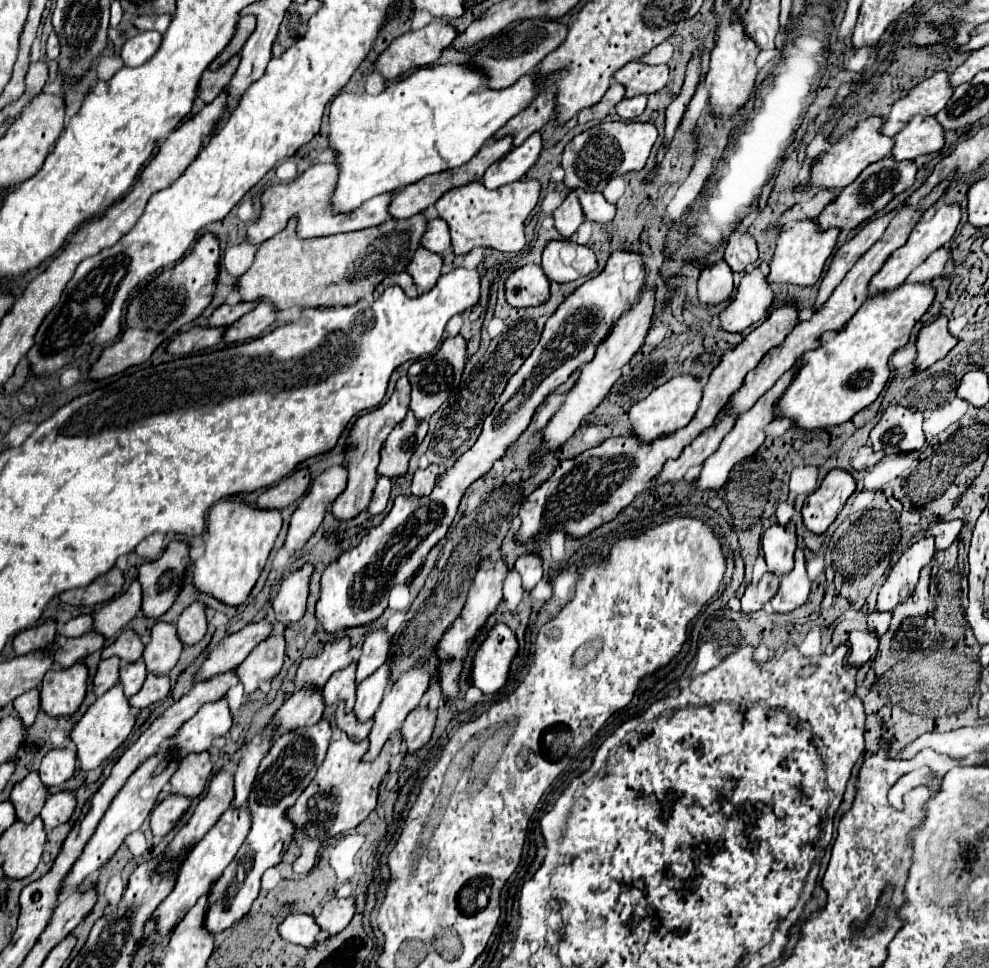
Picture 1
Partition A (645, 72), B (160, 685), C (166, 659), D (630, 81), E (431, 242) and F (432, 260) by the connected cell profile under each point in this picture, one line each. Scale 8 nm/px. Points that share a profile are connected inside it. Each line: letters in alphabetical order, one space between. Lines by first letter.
A D
B
C
E
F

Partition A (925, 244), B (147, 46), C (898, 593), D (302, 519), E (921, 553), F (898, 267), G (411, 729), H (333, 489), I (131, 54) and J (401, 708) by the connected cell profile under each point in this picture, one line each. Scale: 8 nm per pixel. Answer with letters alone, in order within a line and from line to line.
A F
B I
C E
D H
G
J

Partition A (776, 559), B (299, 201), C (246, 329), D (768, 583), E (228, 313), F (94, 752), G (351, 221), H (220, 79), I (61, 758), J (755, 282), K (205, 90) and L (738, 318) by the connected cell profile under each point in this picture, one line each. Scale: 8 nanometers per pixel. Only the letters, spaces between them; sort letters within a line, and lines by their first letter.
A
B G
C
D
E
F
H K
I
J L

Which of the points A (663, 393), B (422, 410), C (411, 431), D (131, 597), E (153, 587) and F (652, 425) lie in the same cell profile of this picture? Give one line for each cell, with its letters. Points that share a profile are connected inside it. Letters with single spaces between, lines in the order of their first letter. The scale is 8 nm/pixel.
A F
B
C
D
E

